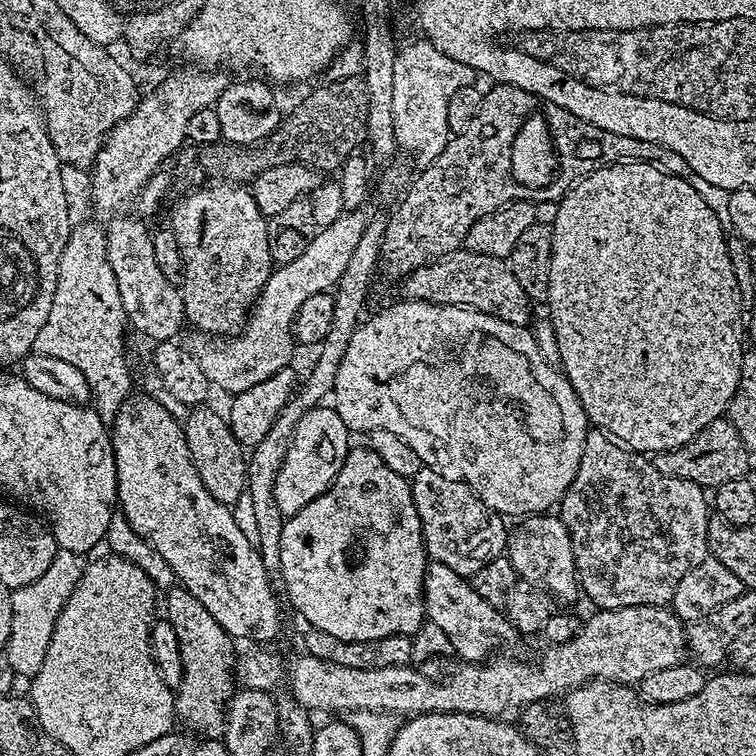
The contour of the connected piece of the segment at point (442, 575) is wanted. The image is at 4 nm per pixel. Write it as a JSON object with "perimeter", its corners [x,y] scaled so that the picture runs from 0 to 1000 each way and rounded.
{"perimeter":[[[571,741],[561,753],[561,807],[565,819],[595,844],[602,866],[614,876],[639,876],[660,864],[671,847],[685,841],[660,803],[643,796],[615,763],[601,759],[595,749],[585,749],[578,741]]]}

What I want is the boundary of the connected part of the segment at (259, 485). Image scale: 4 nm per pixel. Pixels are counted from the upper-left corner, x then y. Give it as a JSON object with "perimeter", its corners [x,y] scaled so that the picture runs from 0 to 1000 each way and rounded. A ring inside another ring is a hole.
{"perimeter":[[[505,284],[492,287],[483,295],[479,312],[474,317],[474,324],[468,325],[468,332],[463,336],[462,349],[452,360],[452,368],[440,385],[443,394],[440,425],[437,429],[437,438],[431,447],[425,451],[419,462],[421,471],[415,484],[402,507],[393,512],[378,537],[369,544],[368,553],[364,554],[362,563],[357,566],[356,574],[339,590],[332,594],[328,603],[328,622],[325,649],[331,652],[337,671],[337,684],[340,687],[339,710],[336,717],[343,728],[348,747],[356,761],[365,762],[372,751],[372,709],[376,700],[377,681],[368,673],[368,664],[362,657],[362,638],[366,635],[368,622],[377,608],[378,598],[382,594],[382,585],[388,579],[388,571],[393,566],[399,550],[413,540],[422,538],[434,526],[440,516],[442,503],[446,500],[447,487],[451,484],[452,474],[458,468],[463,448],[467,447],[468,437],[475,433],[479,417],[476,413],[481,407],[487,384],[489,381],[489,368],[501,351],[504,317],[509,310],[512,290]]]}

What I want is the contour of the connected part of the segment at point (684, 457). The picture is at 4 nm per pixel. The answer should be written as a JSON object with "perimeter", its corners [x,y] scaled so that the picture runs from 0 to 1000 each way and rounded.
{"perimeter":[[[962,553],[939,558],[913,585],[897,590],[892,595],[866,599],[861,604],[862,615],[876,627],[886,627],[886,632],[907,632],[907,638],[918,638],[933,648],[944,648],[955,643],[955,638],[983,635],[989,626],[989,603],[992,594],[981,585],[976,569]]]}

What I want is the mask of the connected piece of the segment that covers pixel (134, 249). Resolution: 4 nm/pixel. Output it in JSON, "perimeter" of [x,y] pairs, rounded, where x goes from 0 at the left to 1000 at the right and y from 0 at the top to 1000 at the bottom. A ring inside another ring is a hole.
{"perimeter":[[[153,286],[140,296],[143,340],[151,357],[151,373],[156,373],[156,389],[161,394],[164,415],[175,429],[201,452],[237,446],[238,433],[245,433],[243,393],[239,382],[209,357],[204,343],[202,308],[185,291],[175,286]]]}

